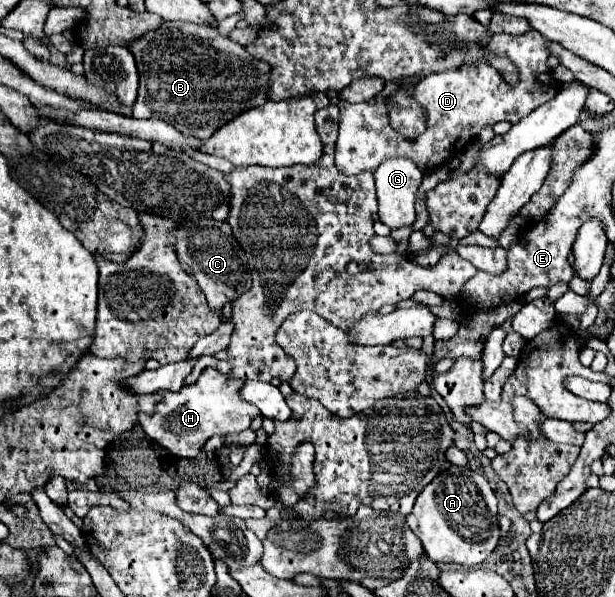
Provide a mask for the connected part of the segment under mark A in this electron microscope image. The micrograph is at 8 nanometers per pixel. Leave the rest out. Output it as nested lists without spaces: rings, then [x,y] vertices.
[[[449,466],[445,472],[441,472],[433,482],[429,482],[423,492],[417,496],[417,502],[413,506],[413,512],[407,516],[407,526],[415,532],[415,536],[421,540],[427,556],[435,562],[455,562],[461,566],[475,566],[483,562],[493,548],[497,546],[497,540],[501,538],[499,526],[497,526],[497,498],[491,490],[485,476],[473,472],[469,466]]]

